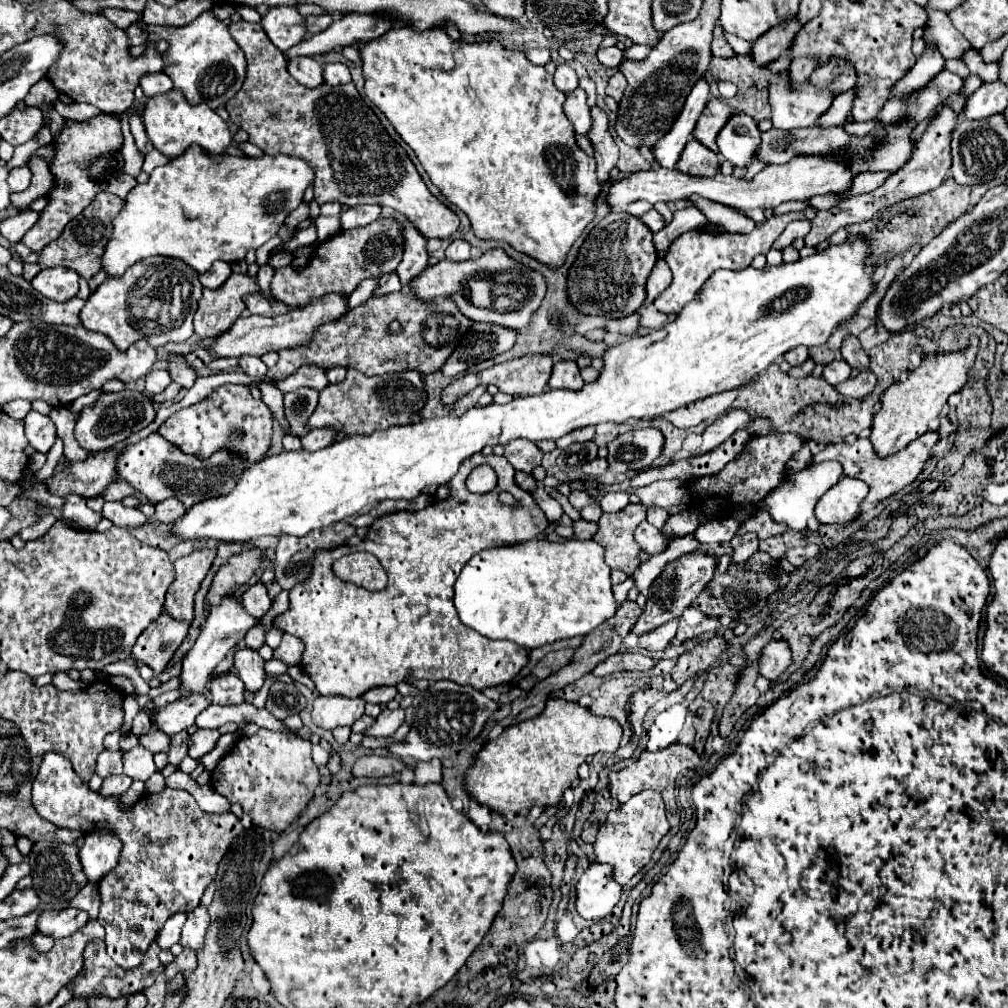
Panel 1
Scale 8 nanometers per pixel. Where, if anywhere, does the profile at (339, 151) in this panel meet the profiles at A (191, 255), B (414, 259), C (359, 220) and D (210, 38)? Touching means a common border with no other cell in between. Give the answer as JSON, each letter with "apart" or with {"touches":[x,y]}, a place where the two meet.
{"A":{"touches":[296,157]},"B":{"touches":[413,226]},"C":{"touches":[367,203]},"D":{"touches":[245,60]}}

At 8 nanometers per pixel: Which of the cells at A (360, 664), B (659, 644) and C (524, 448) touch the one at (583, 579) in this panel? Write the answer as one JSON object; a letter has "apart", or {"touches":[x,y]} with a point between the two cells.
{"A":{"touches":[457,611]},"B":"apart","C":"apart"}

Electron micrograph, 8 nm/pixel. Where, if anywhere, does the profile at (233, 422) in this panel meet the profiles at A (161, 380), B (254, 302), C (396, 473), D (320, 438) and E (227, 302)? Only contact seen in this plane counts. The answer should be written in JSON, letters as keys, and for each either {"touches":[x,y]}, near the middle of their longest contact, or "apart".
{"A":"apart","B":"apart","C":{"touches":[257,461]},"D":"apart","E":"apart"}

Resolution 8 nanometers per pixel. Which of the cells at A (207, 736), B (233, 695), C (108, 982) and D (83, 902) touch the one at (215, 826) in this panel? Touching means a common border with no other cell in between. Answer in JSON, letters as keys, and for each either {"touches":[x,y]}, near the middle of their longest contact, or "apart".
{"A":"apart","B":"apart","C":{"touches":[120,966]},"D":{"touches":[100,900]}}

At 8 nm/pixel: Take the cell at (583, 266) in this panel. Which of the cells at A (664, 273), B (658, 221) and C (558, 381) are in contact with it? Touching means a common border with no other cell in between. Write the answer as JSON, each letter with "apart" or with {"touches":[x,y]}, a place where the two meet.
{"A":{"touches":[646,281]},"B":{"touches":[646,225]},"C":"apart"}

